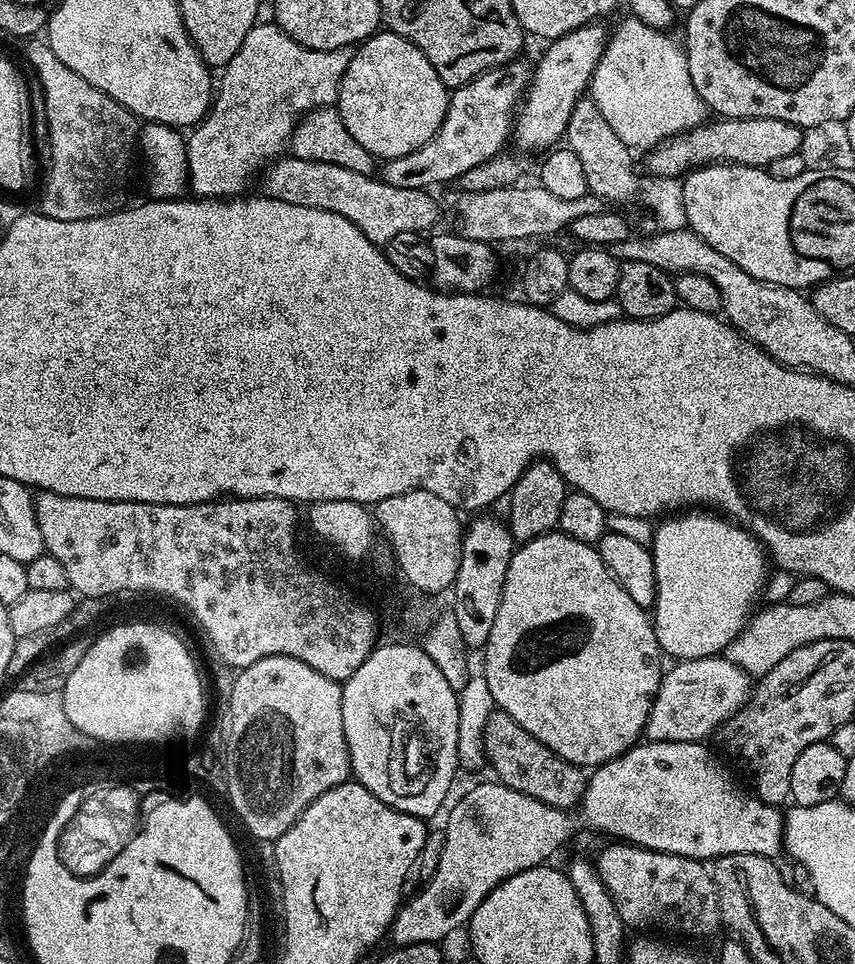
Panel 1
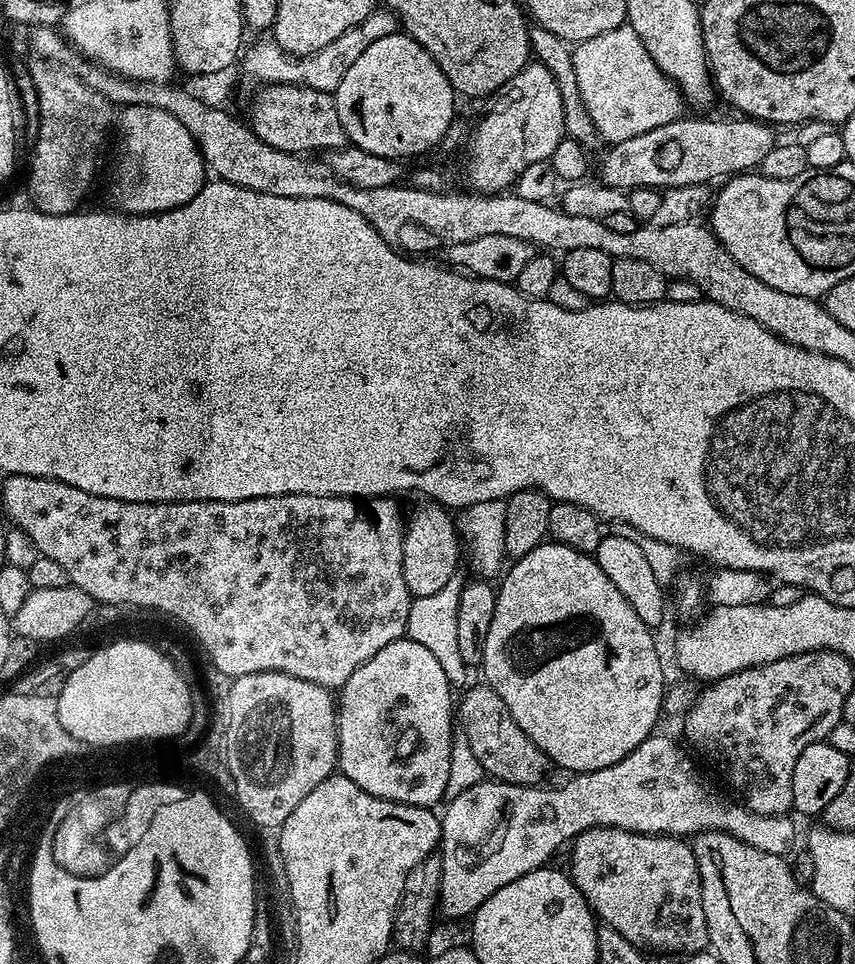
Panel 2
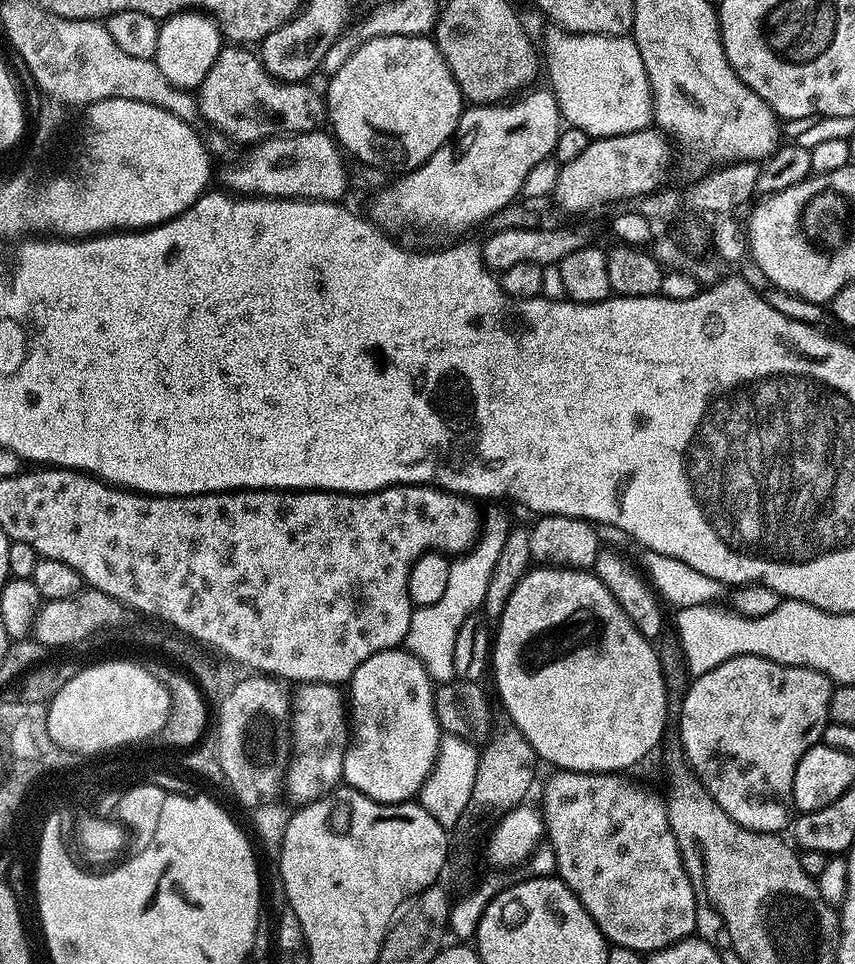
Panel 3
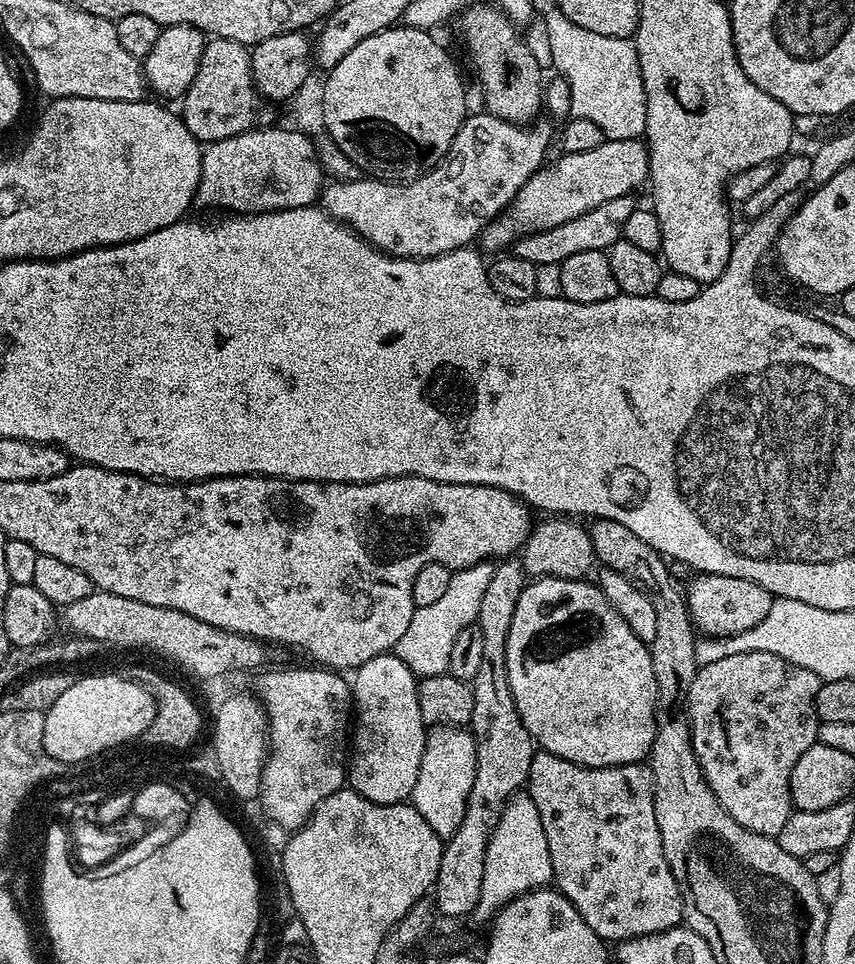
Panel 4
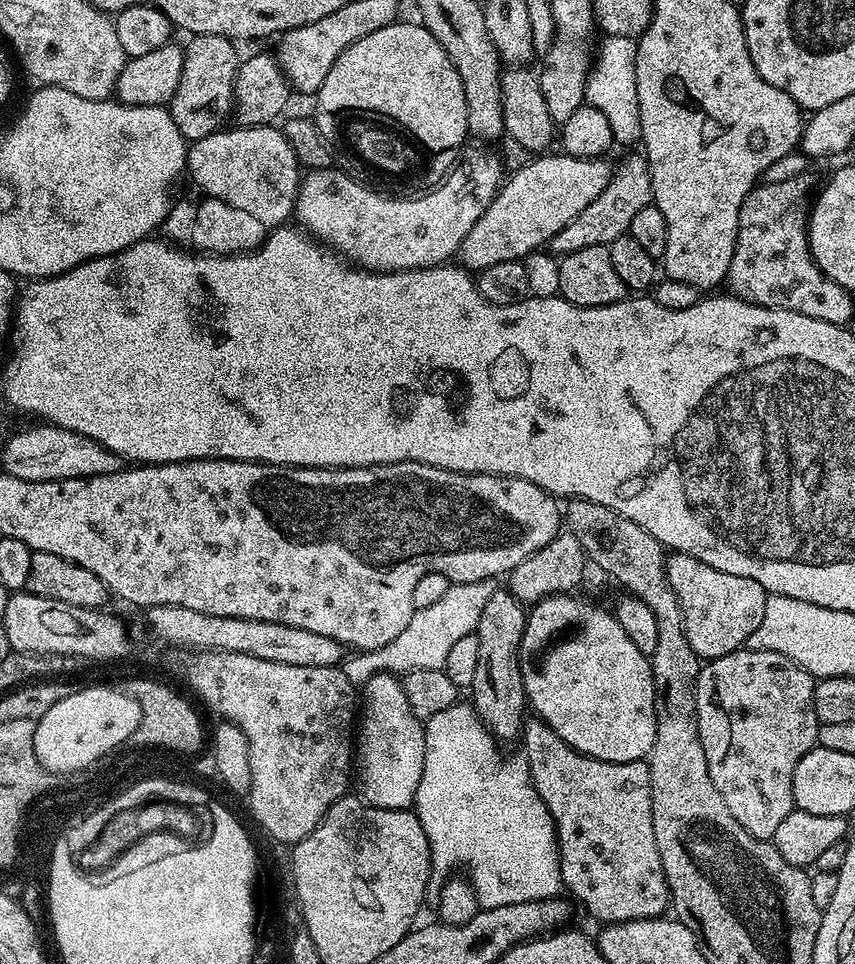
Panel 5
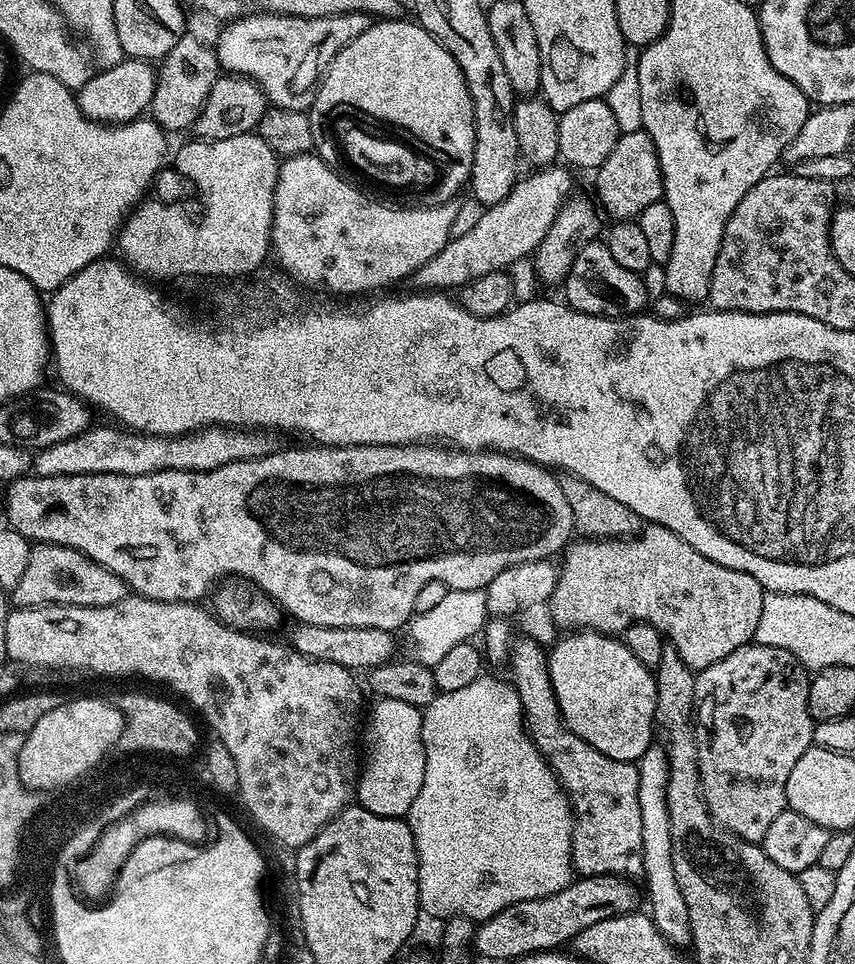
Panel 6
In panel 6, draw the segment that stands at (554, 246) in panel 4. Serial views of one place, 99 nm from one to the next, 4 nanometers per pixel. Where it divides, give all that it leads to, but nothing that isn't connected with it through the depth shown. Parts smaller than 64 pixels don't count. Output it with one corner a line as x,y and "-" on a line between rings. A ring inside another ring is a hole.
643,130
621,132
618,142
614,142
614,150
610,150
610,158
606,158
606,162
602,162
602,166
595,169
594,176
597,196
595,199
603,215
612,216
613,221
636,220
642,210
646,210
646,206
662,198
658,150
654,150
654,142

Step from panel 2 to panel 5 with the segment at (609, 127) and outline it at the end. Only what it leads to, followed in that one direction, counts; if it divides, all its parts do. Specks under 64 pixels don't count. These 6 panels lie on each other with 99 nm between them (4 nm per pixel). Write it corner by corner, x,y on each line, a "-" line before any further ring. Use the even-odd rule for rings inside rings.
604,36
595,49
584,99
593,108
602,110
610,122
612,139
617,145
632,144
640,140
642,118
638,110
638,82
636,81
636,40

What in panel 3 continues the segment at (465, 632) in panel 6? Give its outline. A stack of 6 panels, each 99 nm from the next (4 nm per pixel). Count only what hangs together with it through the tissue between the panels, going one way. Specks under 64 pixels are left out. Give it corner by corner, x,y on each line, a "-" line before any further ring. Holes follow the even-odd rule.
492,502
487,506
489,508
485,512
483,509
478,524
476,543
450,563
450,575
442,598
438,598
438,602
430,602
430,606
422,606
413,611
410,630
404,639
403,647
418,657
437,685
449,684
457,679
454,670
454,642
458,638
458,630
462,630
462,622
466,622
466,618
483,609
486,589
490,587
490,574
494,574
494,565
498,563
498,554
502,554
506,534
510,534
514,527
514,520
508,517
503,503

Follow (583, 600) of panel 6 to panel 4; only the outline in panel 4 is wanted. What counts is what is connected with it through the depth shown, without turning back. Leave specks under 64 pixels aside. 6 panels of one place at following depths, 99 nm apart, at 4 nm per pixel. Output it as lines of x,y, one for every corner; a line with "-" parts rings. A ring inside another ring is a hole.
713,572
696,574
693,577
692,585
686,588
688,612
692,615
693,625
705,637
738,638
743,632
749,632
754,626
758,626
758,622
762,622
762,618
770,614
774,597
762,586
758,586
758,582
750,582
746,578
730,578

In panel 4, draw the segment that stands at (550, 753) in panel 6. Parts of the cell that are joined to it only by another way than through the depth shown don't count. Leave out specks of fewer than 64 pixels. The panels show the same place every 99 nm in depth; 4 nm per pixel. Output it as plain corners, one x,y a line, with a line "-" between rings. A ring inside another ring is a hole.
543,750
532,753
530,762
530,774
526,785
526,794
538,806
538,818
542,818
542,830
546,830
546,842
550,850
550,862
552,863
552,878
555,887
572,903
582,914
586,926
594,930
601,940
605,942
619,942
649,936
655,932
665,932
677,927
684,919
684,895
680,893
678,882
666,862
666,854
662,850
662,834
658,834
658,818
654,818
654,790
652,789
652,770
647,763
617,764
614,768
591,768
585,764
575,764
566,758
558,758
554,754

